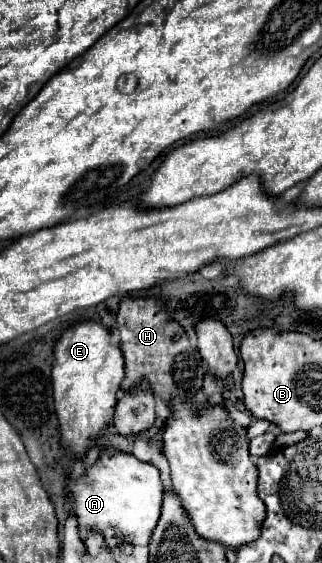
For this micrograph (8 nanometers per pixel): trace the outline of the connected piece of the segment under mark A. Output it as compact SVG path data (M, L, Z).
M103 450L97 462L85 468L83 476L67 480L67 496L73 500L71 514L79 522L79 536L83 542L89 532L105 534L105 530L111 528L115 536L123 536L123 544L145 546L159 520L163 484L159 480L159 470L153 464L141 462L129 452Z

